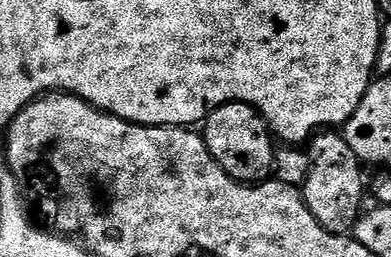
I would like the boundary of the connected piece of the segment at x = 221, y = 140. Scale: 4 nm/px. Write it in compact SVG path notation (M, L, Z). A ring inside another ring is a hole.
M227 102L224 106L218 106L205 119L206 126L207 130L202 131L203 141L206 142L213 160L217 160L219 167L228 176L238 182L254 184L264 181L272 173L277 142L258 110L244 102Z

